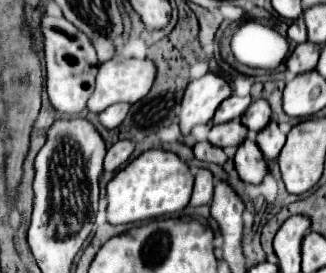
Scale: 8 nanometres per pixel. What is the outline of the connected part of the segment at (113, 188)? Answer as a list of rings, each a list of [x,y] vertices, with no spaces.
[[[152,148],[134,158],[108,182],[108,222],[130,224],[164,214],[180,212],[188,202],[194,186],[194,176],[174,152]]]

